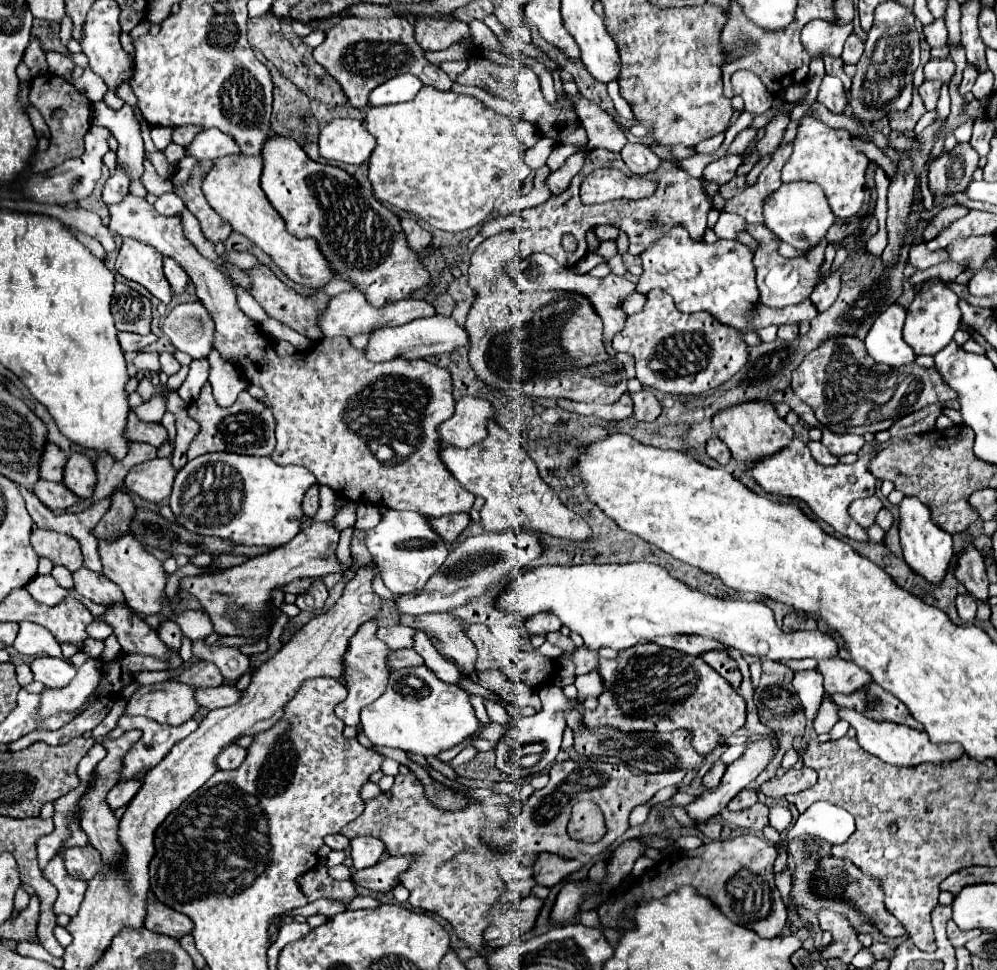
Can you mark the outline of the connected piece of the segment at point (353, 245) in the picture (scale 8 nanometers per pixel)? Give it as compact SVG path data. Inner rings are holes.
M271 134L267 138L261 150L261 158L261 188L267 194L273 208L287 222L287 230L297 238L315 238L337 276L351 280L359 290L365 292L373 306L383 306L389 302L397 302L399 298L409 298L413 290L423 288L431 282L431 276L419 262L417 252L409 250L405 234L399 226L399 218L381 202L377 202L373 192L363 188L353 176L349 176L341 168L313 162L293 138L283 138L279 134Z

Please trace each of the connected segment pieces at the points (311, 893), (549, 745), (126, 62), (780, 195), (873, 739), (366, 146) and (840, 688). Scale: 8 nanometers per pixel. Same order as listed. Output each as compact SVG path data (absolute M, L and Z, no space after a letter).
M317 866L317 868L309 870L301 878L297 878L297 884L309 902L313 902L317 898L331 898L331 900L339 898L345 904L349 904L357 896L351 880L345 880L345 882L333 880L327 874L325 866Z
M547 686L539 690L539 698L543 704L543 710L523 718L521 726L509 730L497 744L495 754L497 754L497 768L509 776L533 776L539 774L541 770L545 770L555 756L561 750L561 738L563 738L563 730L565 730L565 710L571 710L567 700L561 700L561 688L559 686Z
M95 2L87 14L87 22L85 22L85 38L81 42L81 48L83 48L83 54L89 58L89 70L99 74L107 86L109 86L109 92L105 96L105 102L111 106L111 108L121 108L123 102L115 96L115 88L131 78L133 74L133 68L131 68L131 60L127 56L127 52L121 48L121 42L119 42L119 34L121 34L121 28L119 28L119 6L116 2Z
M793 182L783 184L777 194L769 196L769 202L765 202L765 226L775 232L783 242L791 244L793 248L801 252L809 252L821 240L825 240L827 230L837 224L835 214L829 208L829 202L825 198L825 192L817 184L809 182Z
M839 708L839 716L841 720L847 720L857 730L857 742L861 744L861 748L879 756L887 764L917 766L923 762L951 762L953 758L959 758L963 754L959 744L933 744L925 732L913 730L909 726L901 726L893 722L873 722L869 718L863 718L863 714L845 708Z
M333 120L319 136L319 154L329 162L363 164L375 150L375 138L365 130L359 120Z
M833 658L833 660L821 660L817 662L815 670L819 670L825 678L823 686L825 692L829 694L849 694L853 690L857 690L859 686L865 686L865 682L871 680L869 672L853 662L847 662L843 658Z

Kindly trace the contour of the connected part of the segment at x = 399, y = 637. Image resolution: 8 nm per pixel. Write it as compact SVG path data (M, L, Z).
M389 626L389 628L381 628L379 630L379 638L389 644L393 650L399 650L399 648L413 648L415 640L415 628L409 628L409 626Z

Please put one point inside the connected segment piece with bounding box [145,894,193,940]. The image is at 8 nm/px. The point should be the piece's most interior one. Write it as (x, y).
(160, 918)

